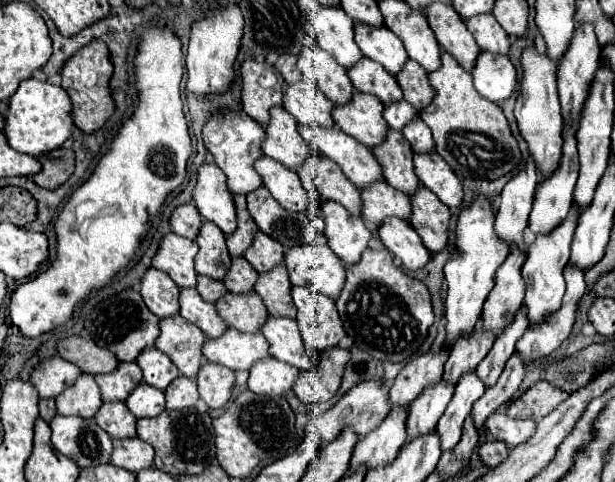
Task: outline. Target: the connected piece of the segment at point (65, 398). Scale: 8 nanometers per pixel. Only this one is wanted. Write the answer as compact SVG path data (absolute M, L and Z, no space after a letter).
M83 373L73 385L69 385L69 389L61 393L61 397L55 397L55 401L61 415L77 415L83 419L93 417L103 403L93 375L87 373Z

